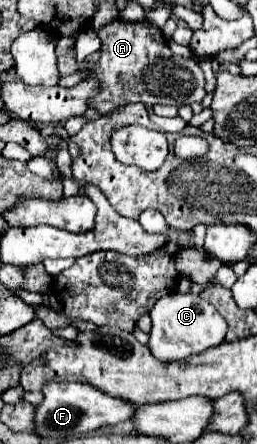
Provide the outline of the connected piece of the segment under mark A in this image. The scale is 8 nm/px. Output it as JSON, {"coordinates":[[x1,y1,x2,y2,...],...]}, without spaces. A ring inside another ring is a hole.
{"coordinates":[[113,20,105,24,97,36,101,38,101,58,95,64,77,62,77,58,71,54,75,36,61,36,57,42,57,70,59,76,69,76,77,70,89,70,91,74,87,78,99,80,99,92,87,102,87,106,97,110,101,116,109,116,115,108,131,102,141,102,151,108,155,104,183,106,201,102,205,98,205,78,199,64,191,58,171,56,163,32,155,30,151,22]]}

